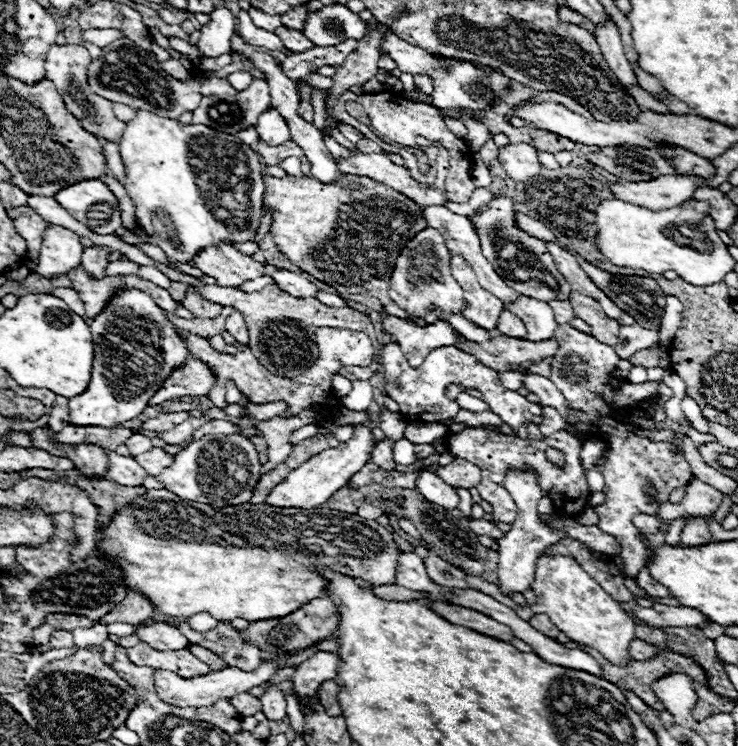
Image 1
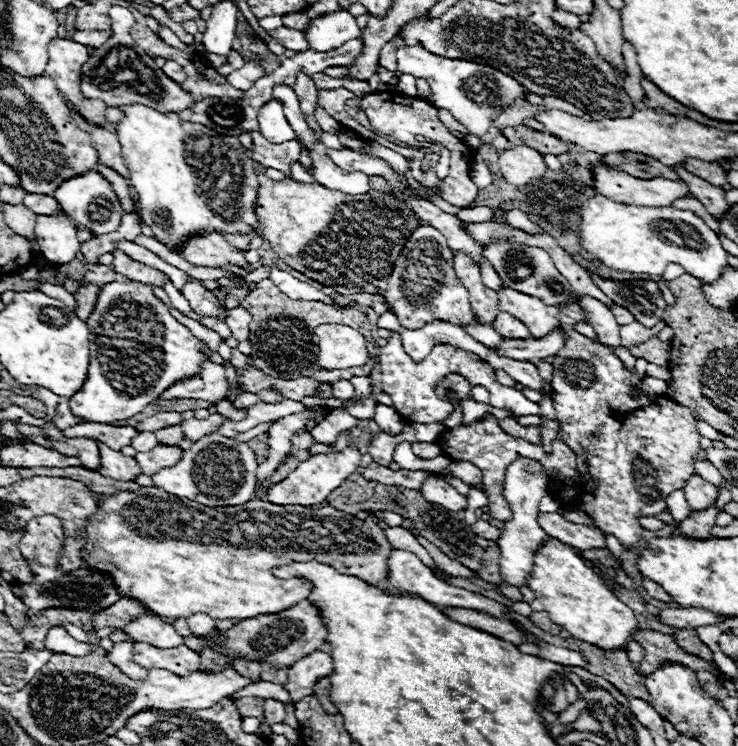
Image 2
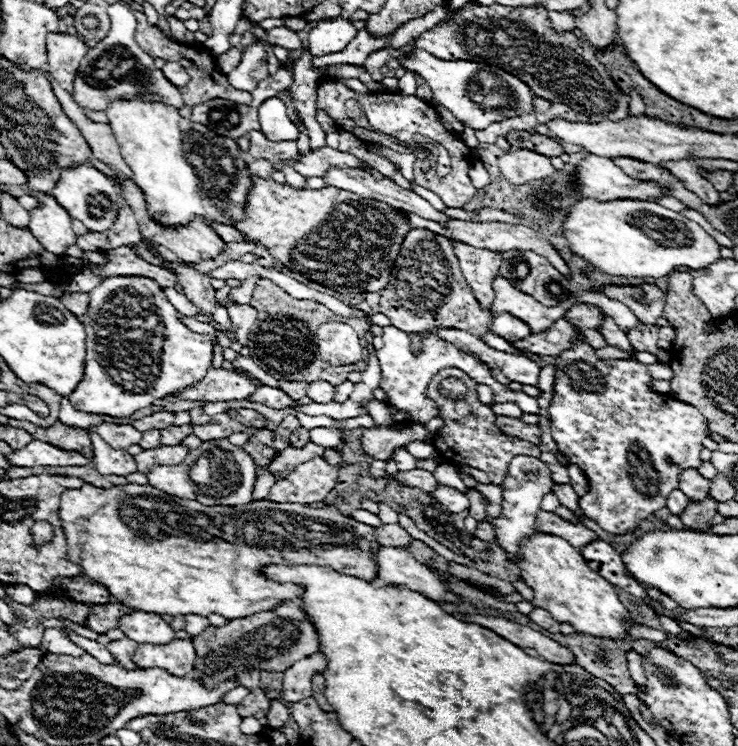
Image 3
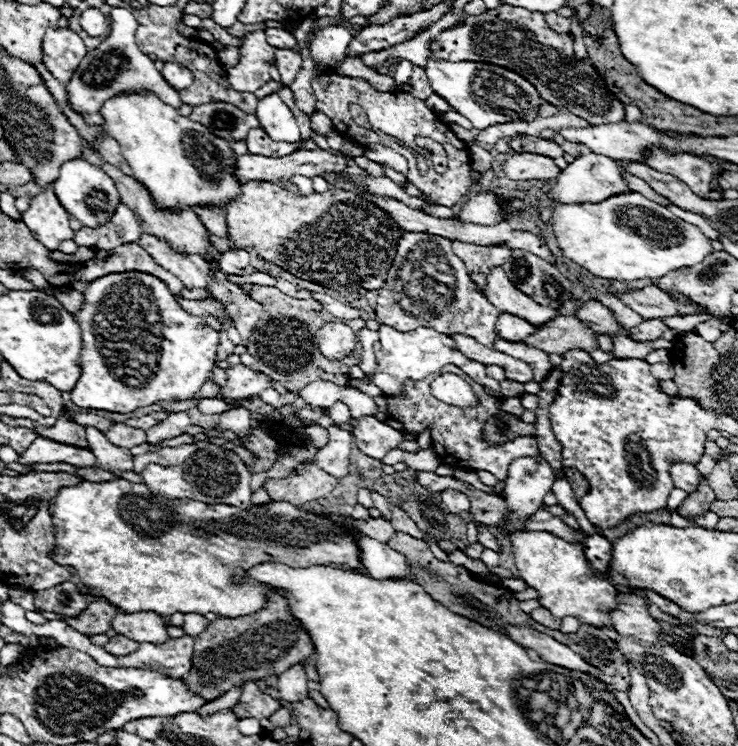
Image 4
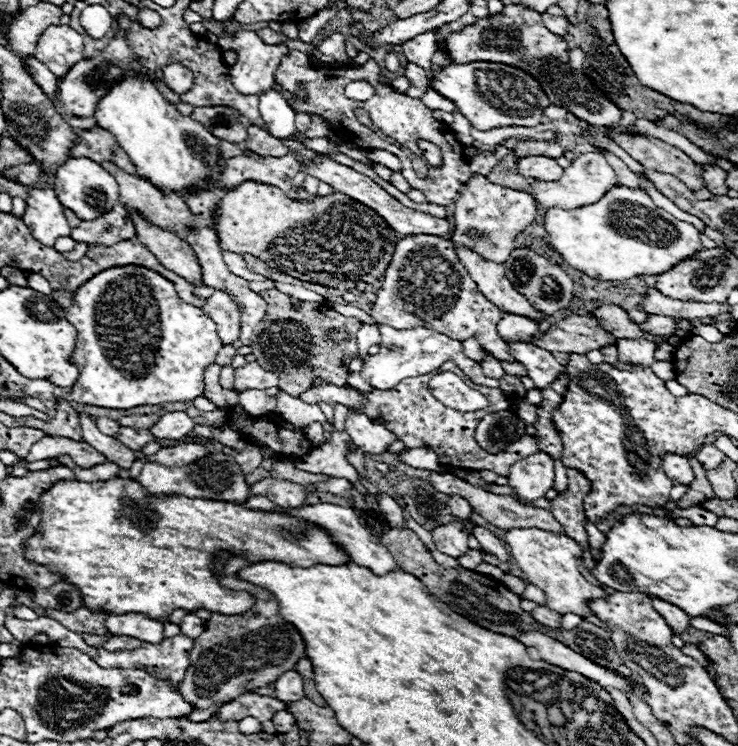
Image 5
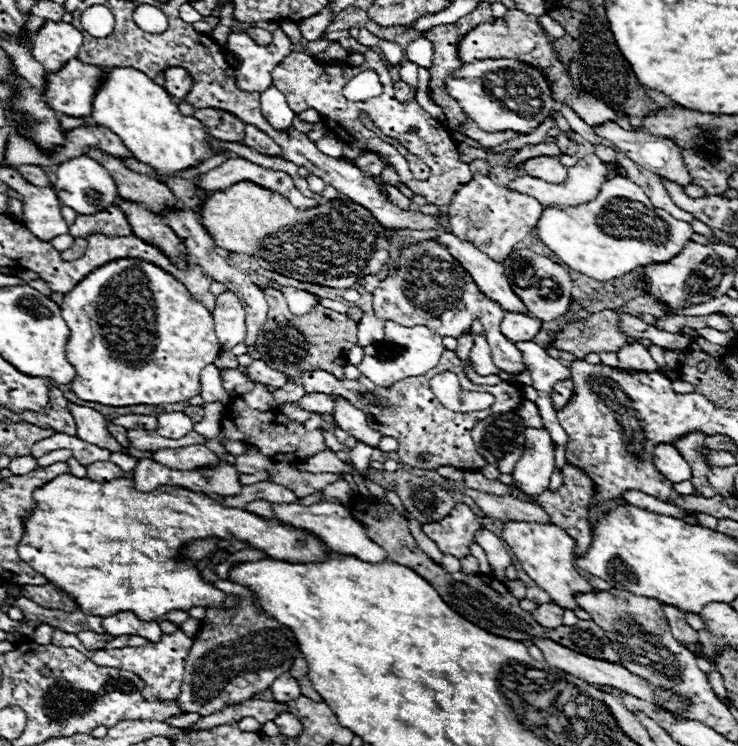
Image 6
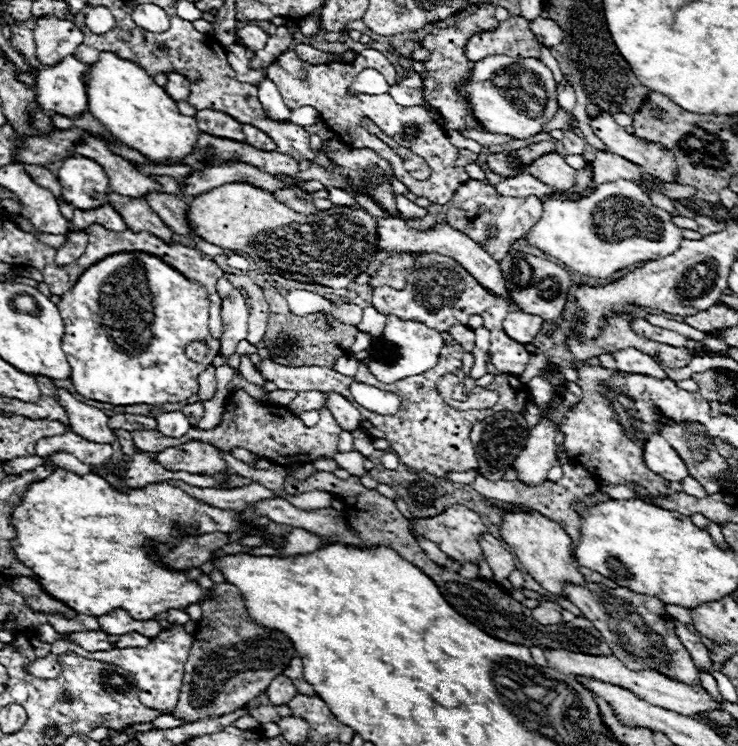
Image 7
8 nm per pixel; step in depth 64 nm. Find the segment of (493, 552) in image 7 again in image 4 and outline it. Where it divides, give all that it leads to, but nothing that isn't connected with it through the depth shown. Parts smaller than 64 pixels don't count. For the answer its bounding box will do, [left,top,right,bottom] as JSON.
[477,524,500,550]

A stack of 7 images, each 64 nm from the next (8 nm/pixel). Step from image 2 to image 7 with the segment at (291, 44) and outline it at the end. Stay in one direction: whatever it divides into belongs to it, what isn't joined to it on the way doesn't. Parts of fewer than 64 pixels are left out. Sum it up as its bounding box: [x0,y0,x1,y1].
[236,24,270,50]

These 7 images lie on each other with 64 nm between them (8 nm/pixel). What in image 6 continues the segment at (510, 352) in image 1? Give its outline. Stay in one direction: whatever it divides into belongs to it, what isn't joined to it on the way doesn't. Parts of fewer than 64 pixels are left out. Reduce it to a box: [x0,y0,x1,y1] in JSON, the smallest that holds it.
[552,310,634,358]

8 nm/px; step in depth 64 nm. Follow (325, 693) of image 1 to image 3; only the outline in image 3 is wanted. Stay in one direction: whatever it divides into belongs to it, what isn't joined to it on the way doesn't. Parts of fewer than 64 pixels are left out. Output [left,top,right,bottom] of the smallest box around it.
[312,674,332,710]

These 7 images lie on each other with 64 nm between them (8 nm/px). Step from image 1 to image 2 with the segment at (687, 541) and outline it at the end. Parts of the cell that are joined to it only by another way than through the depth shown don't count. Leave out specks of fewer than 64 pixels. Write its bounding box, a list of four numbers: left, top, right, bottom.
[680,506,718,538]

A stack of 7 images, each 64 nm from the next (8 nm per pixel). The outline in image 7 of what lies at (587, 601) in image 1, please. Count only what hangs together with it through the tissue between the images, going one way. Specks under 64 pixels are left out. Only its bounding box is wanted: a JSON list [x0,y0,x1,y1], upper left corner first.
[500,512,586,596]

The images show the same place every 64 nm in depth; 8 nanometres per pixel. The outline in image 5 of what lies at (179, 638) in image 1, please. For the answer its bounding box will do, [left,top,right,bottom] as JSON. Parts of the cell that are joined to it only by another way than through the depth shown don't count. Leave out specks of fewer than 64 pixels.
[106,614,164,644]

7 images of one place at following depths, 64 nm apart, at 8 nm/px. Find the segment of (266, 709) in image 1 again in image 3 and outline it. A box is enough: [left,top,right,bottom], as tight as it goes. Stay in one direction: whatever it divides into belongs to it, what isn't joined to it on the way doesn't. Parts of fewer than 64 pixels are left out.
[266,700,290,728]

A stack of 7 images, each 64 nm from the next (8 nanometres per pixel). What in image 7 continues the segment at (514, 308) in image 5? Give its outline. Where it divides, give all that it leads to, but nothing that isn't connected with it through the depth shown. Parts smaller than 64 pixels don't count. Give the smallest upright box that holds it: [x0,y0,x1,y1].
[377,217,516,306]

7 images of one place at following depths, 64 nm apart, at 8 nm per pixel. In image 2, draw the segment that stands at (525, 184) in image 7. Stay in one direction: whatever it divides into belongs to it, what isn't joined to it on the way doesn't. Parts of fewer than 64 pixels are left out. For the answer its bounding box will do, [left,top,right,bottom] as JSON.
[594,162,690,206]

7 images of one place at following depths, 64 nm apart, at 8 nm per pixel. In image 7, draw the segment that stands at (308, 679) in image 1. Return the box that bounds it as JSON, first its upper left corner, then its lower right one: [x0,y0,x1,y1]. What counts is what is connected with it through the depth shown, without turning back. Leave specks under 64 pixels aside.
[266,674,298,706]

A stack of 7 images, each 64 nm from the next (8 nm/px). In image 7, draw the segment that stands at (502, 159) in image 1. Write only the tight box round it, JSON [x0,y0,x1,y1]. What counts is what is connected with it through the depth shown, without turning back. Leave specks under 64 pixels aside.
[526,154,576,190]

